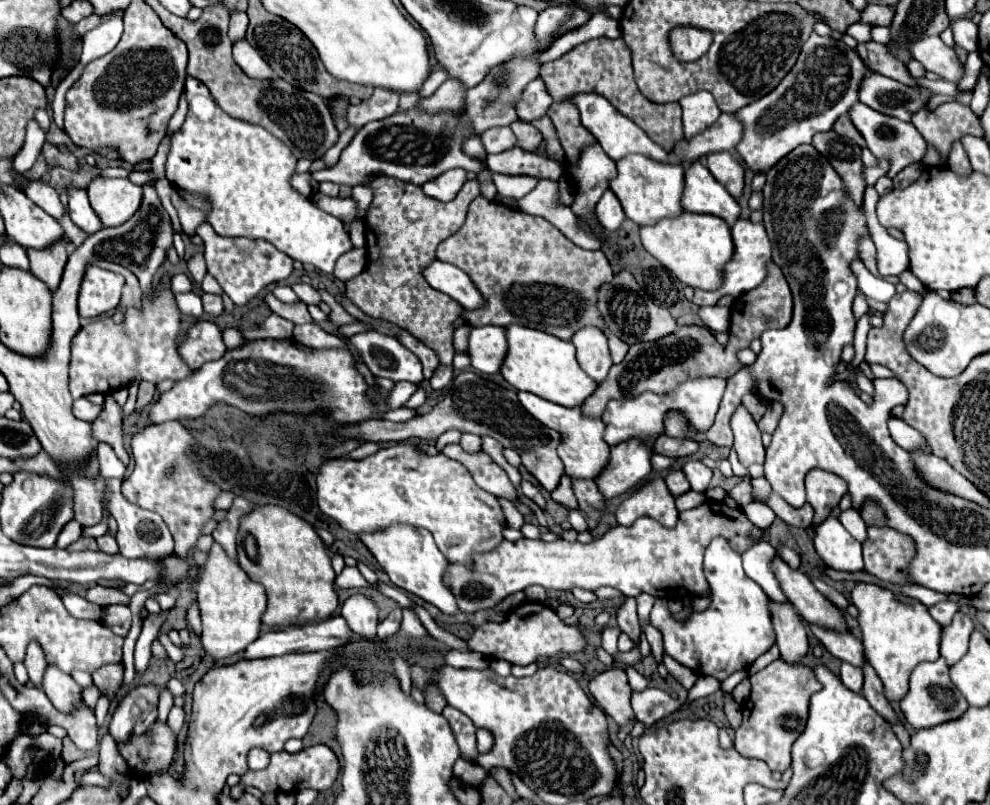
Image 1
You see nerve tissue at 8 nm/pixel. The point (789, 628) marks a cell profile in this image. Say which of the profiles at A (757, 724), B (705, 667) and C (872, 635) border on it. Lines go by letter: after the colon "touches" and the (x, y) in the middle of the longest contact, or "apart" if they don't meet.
A: touches (790, 663)
B: touches (772, 621)
C: apart

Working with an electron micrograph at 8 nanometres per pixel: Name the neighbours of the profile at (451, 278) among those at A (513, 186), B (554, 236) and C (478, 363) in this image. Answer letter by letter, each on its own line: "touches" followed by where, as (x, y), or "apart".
A: apart
B: touches (470, 279)
C: apart

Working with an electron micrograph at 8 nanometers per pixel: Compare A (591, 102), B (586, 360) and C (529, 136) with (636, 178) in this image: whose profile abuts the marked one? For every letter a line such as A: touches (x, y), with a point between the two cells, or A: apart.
A: touches (645, 156)
B: apart
C: apart

